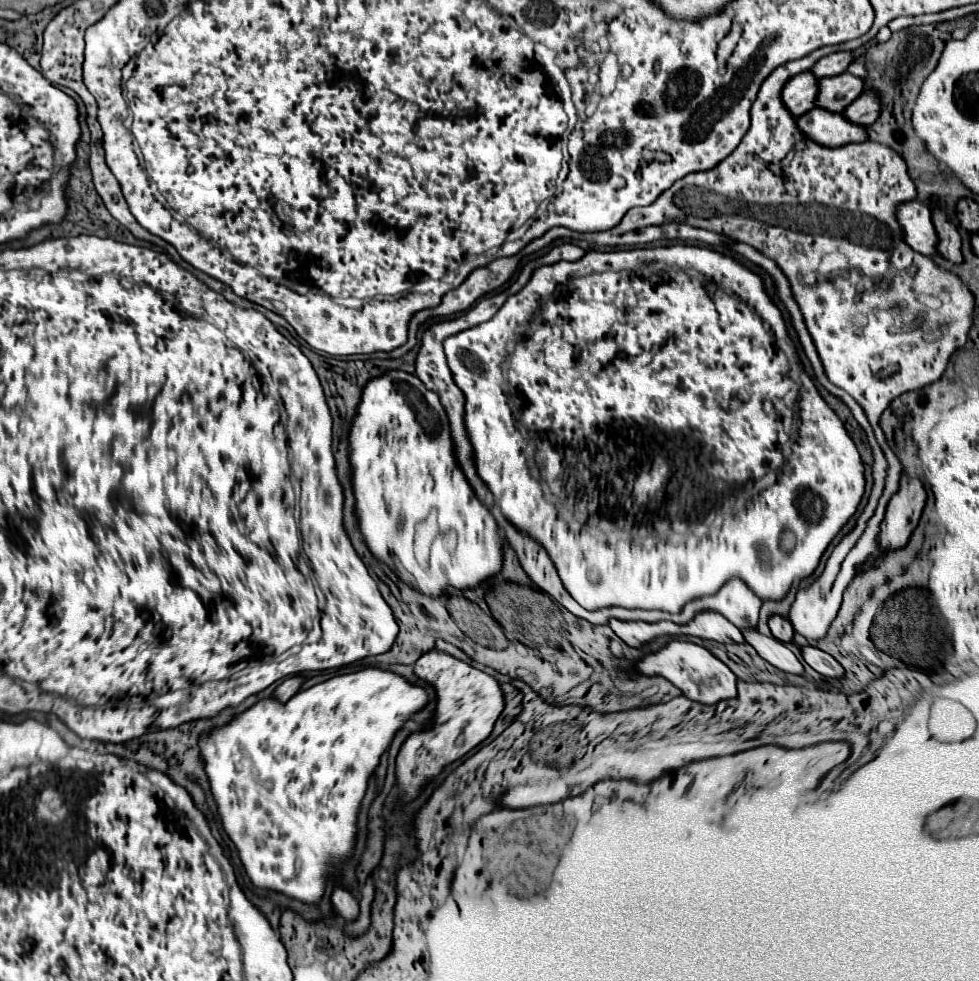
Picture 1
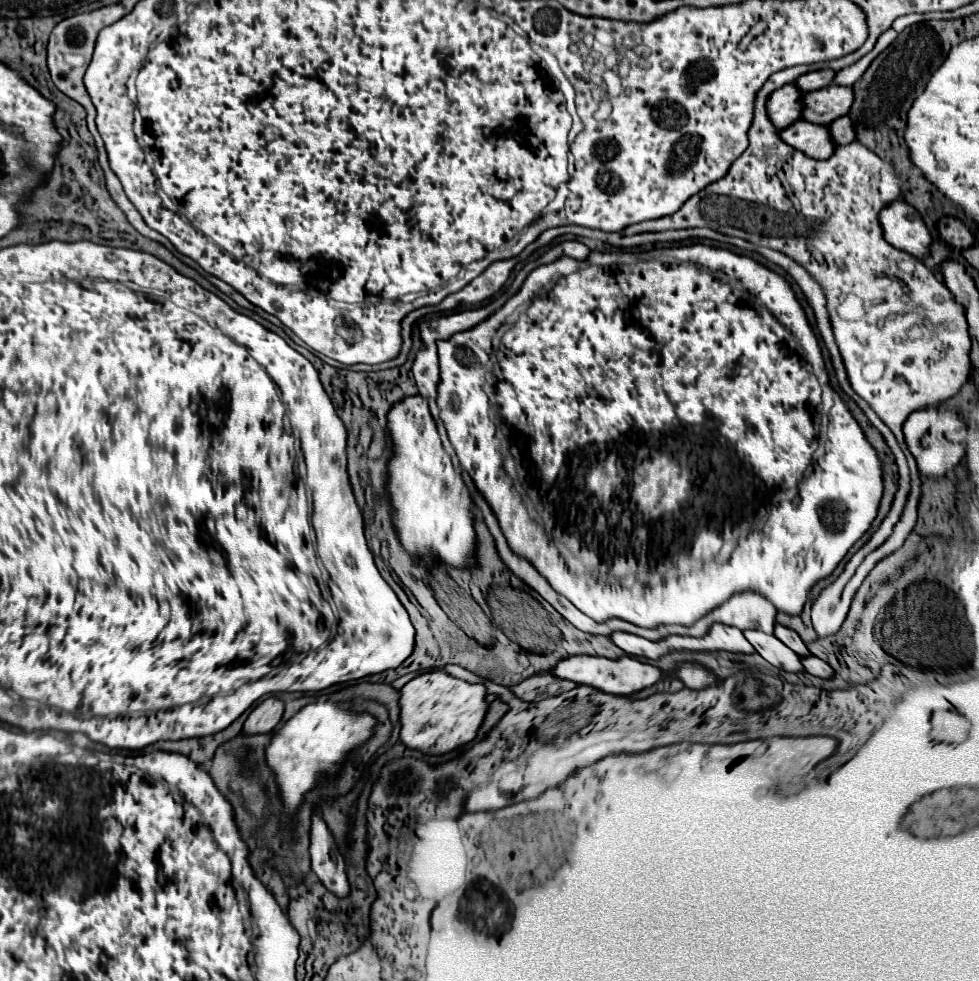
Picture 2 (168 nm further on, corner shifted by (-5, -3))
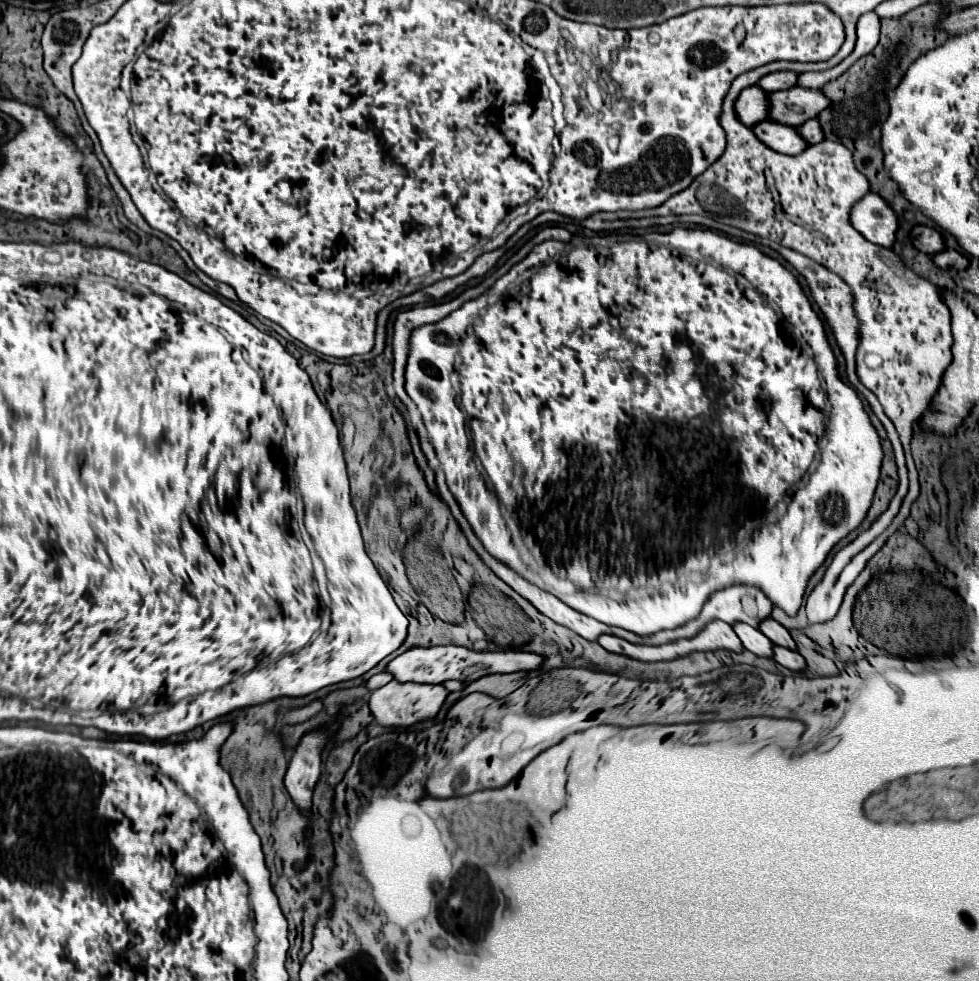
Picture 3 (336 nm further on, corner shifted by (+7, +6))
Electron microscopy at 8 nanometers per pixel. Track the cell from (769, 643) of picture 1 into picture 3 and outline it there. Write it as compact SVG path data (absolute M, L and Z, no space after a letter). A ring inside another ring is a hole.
M736 622L732 628L738 634L738 638L742 640L746 650L754 652L756 656L766 656L766 658L772 656L772 642L758 628L752 628L744 622Z

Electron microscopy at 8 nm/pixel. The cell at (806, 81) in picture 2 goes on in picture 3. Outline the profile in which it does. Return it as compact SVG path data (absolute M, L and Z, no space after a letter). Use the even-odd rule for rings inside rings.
M772 72L764 78L758 80L758 86L764 92L778 92L778 90L788 90L796 84L796 72Z

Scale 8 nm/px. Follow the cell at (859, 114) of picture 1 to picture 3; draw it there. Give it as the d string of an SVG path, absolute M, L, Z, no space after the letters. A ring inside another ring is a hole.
M812 118L812 120L808 120L804 126L800 126L798 132L800 132L800 136L804 136L804 140L808 140L810 146L812 146L812 144L818 144L818 142L824 140L824 134L822 134L820 124L818 124L816 118Z

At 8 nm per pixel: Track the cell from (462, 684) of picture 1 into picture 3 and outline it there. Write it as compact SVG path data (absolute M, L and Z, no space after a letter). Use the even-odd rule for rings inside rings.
M392 680L386 686L372 692L370 712L380 726L406 728L406 726L412 726L420 720L434 718L438 714L440 706L444 704L446 696L448 696L448 690L440 684L400 684L396 680Z

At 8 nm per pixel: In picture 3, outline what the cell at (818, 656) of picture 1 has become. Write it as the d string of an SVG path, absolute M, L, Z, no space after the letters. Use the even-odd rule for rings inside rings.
M774 646L772 650L774 650L774 656L772 656L772 658L774 658L780 666L790 668L790 670L804 670L806 662L804 662L804 658L802 658L798 652L788 650L788 648L782 648L782 646Z

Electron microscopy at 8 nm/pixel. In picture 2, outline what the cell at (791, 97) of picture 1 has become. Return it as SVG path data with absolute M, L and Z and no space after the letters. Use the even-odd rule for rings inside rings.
M788 83L788 85L776 89L766 103L772 123L778 129L786 129L794 121L798 121L800 113L804 111L802 99L804 99L804 93L796 87L796 83Z

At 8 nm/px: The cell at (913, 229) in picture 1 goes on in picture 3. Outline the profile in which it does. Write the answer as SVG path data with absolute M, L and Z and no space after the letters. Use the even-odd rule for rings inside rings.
M868 192L862 200L858 200L852 208L850 222L868 242L882 248L890 248L896 240L896 214L878 194Z

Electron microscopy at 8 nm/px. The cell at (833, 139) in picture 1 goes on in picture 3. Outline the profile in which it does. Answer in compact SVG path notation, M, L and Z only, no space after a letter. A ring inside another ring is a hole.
M764 120L756 126L752 126L752 132L756 134L756 138L762 144L766 144L768 148L772 148L774 152L780 152L780 154L788 154L788 156L800 154L808 146L796 128L776 124L772 120Z

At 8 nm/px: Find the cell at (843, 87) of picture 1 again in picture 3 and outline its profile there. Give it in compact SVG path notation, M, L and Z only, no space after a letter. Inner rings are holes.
M800 86L772 92L768 94L768 102L768 120L794 128L810 118L816 118L828 106L828 98L820 90Z

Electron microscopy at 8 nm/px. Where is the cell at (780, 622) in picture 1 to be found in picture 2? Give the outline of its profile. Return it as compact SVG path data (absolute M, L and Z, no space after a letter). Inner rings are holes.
M776 625L776 627L774 627L774 635L776 635L784 645L788 645L794 653L796 653L796 651L804 651L804 655L810 653L808 647L804 645L804 641L800 639L800 635L798 635L796 631L792 631L792 629L784 627L784 625Z

